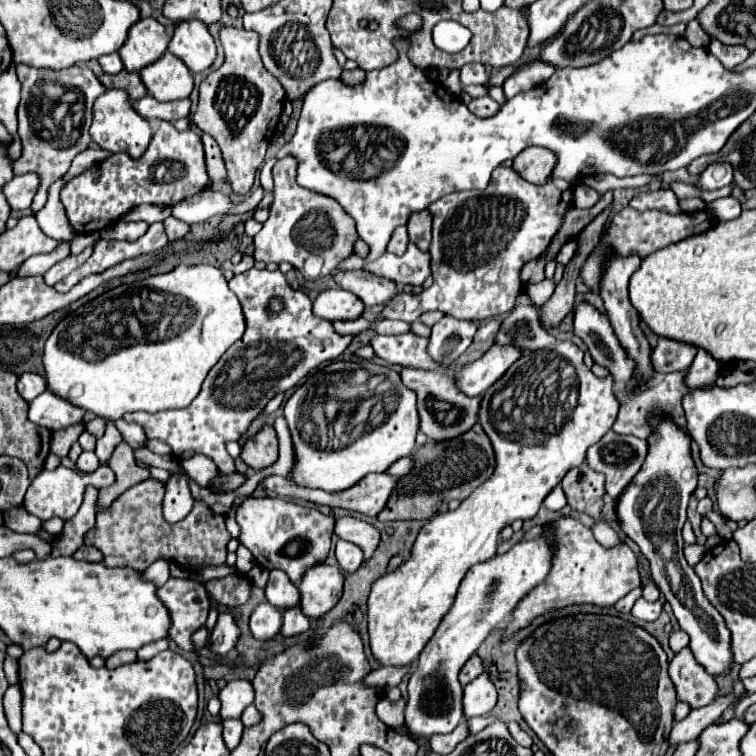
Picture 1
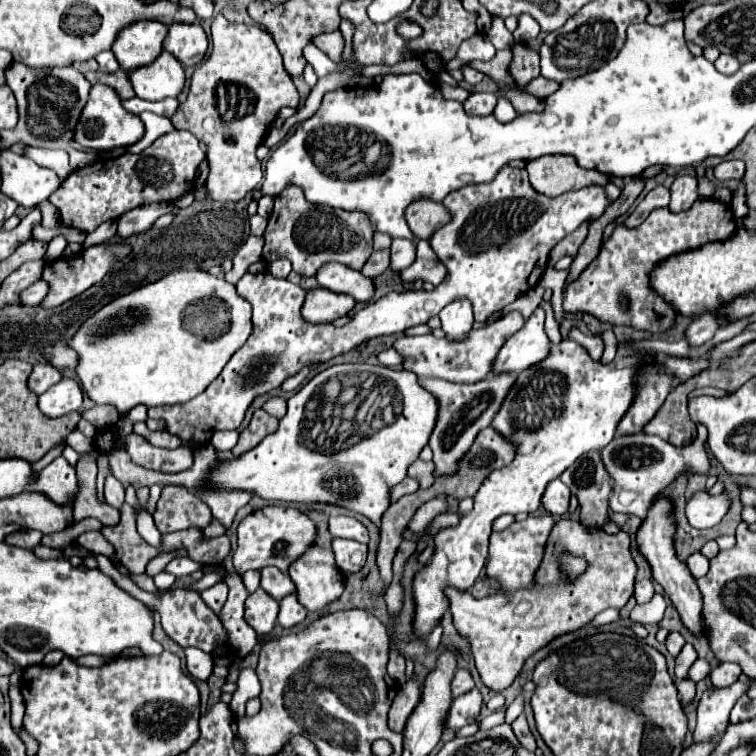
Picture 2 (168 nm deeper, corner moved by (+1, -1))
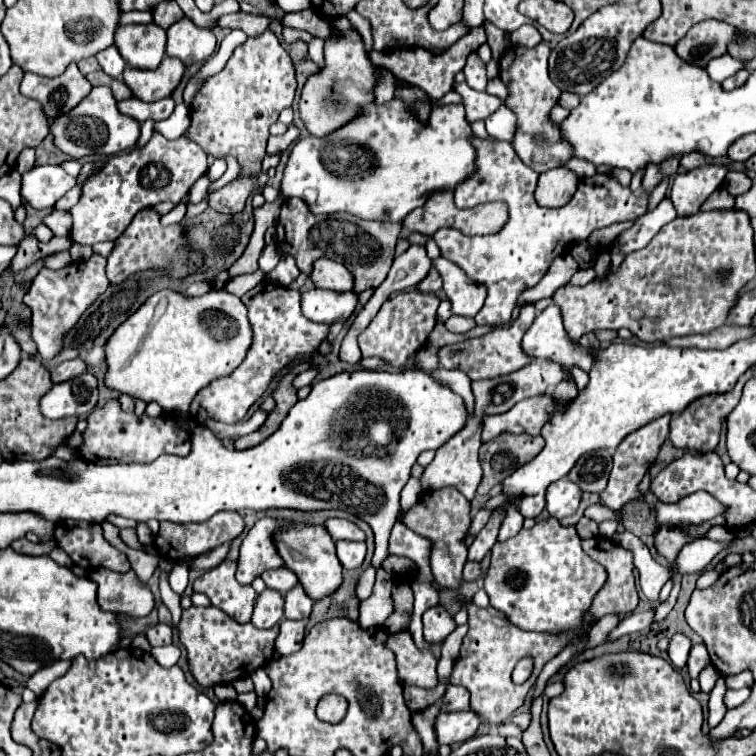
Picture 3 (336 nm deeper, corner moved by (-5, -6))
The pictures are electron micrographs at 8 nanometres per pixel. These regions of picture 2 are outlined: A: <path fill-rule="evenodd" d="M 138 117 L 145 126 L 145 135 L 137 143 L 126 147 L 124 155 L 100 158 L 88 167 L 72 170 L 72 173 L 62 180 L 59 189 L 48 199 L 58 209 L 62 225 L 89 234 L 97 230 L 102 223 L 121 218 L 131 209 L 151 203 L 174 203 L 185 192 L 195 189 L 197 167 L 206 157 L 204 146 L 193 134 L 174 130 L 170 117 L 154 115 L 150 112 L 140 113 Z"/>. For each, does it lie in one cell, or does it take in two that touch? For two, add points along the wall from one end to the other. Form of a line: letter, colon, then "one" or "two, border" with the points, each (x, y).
A: two, border (174, 130), (162, 134), (138, 153), (125, 152)

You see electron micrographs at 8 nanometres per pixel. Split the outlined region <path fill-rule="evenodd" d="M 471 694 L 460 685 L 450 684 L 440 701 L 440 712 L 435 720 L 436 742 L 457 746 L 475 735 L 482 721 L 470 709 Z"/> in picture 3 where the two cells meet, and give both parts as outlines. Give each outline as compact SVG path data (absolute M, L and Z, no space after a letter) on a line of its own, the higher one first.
M450 684L440 701L440 711L456 712L470 709L470 696L467 688Z
M472 709L456 712L440 711L435 720L436 742L457 746L475 735L480 723L480 716Z

